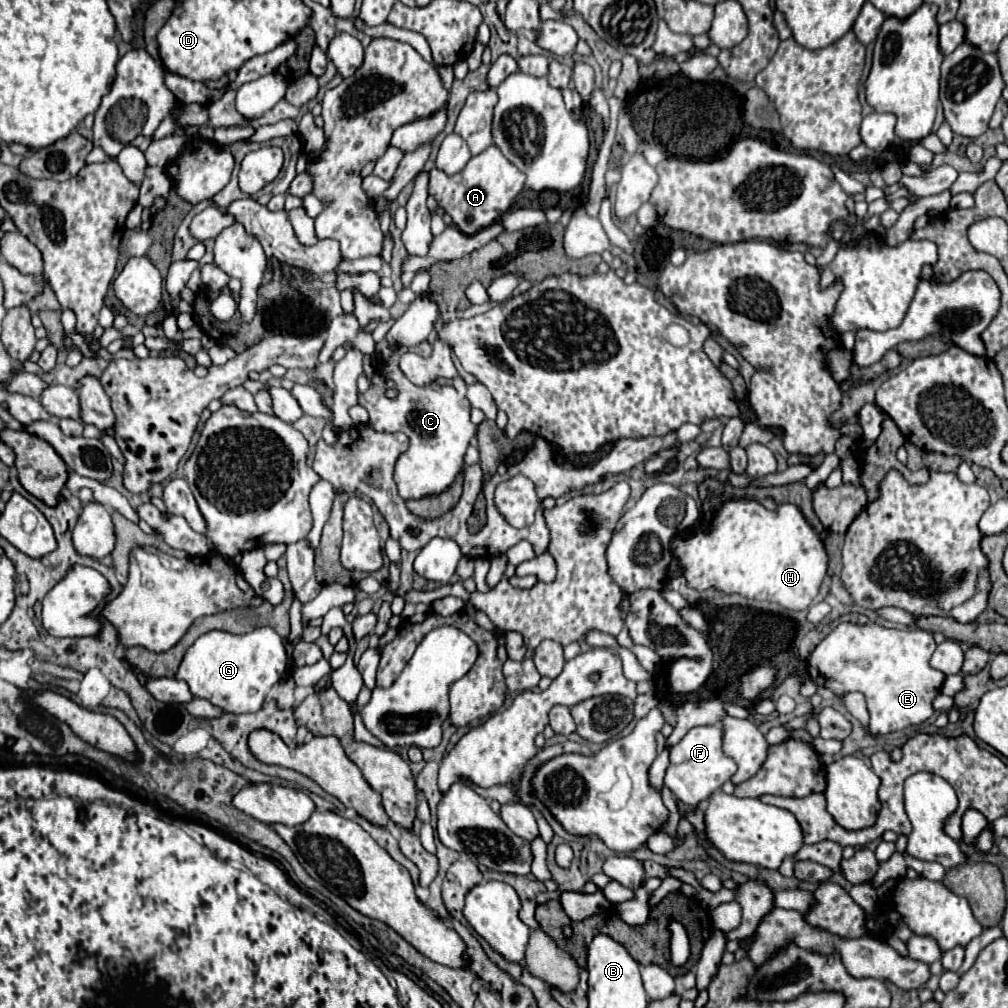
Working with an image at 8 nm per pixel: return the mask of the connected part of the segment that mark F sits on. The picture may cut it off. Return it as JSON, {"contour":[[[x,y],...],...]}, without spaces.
{"contour":[[[705,725],[693,727],[673,749],[671,749],[671,763],[665,773],[665,787],[685,805],[697,805],[707,799],[713,791],[717,791],[731,775],[737,771],[735,761],[727,759],[721,751],[721,737],[723,729],[719,725]]]}

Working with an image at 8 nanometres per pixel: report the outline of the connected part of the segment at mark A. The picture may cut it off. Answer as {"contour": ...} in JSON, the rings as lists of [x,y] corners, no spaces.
{"contour":[[[491,145],[483,153],[471,157],[469,163],[455,175],[431,169],[429,193],[437,199],[439,207],[443,207],[451,215],[453,223],[463,233],[471,235],[497,221],[507,211],[507,207],[511,207],[511,203],[523,189],[523,183],[525,175],[517,167],[511,167],[511,163],[501,155],[501,151]]]}

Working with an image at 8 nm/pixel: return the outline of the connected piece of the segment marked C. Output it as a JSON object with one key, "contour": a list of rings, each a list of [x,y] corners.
{"contour":[[[423,341],[415,349],[399,347],[397,353],[391,357],[389,373],[401,389],[401,393],[395,401],[385,397],[385,391],[383,391],[385,371],[379,369],[373,379],[375,385],[365,395],[359,395],[359,403],[369,413],[369,427],[377,429],[379,433],[383,429],[397,429],[409,437],[411,445],[409,445],[407,453],[403,453],[395,465],[395,483],[397,483],[399,495],[405,501],[409,501],[409,499],[437,497],[453,485],[457,475],[463,471],[463,465],[465,465],[463,457],[469,447],[469,439],[475,435],[477,427],[469,419],[471,403],[467,403],[467,397],[465,397],[467,385],[463,383],[463,379],[453,379],[453,381],[443,379],[439,383],[433,383],[427,389],[415,387],[399,369],[399,357],[405,351],[415,351],[421,357],[429,357],[431,345],[427,341]]]}

